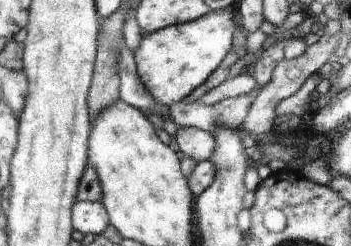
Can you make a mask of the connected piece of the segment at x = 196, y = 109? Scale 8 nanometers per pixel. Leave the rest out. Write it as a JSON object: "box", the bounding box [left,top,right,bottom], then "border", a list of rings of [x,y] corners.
{"box":[169,94,255,136],"border":[[[248,94],[223,99],[212,105],[198,102],[183,105],[178,102],[170,106],[169,113],[171,121],[179,128],[195,127],[214,136],[217,135],[217,129],[241,128],[255,98],[255,94]]]}

